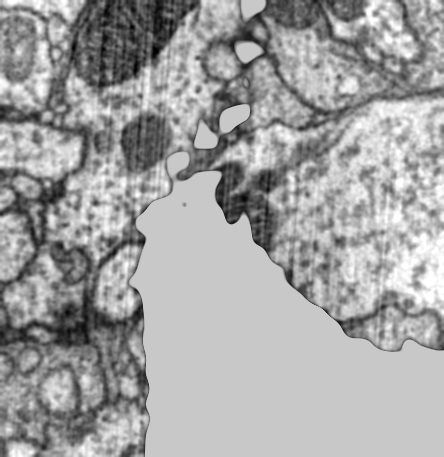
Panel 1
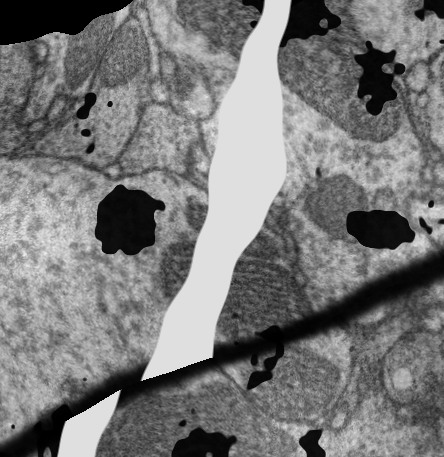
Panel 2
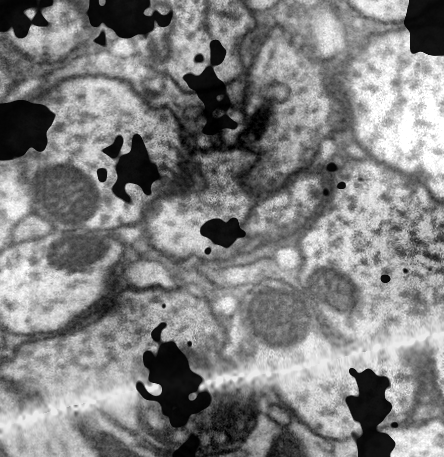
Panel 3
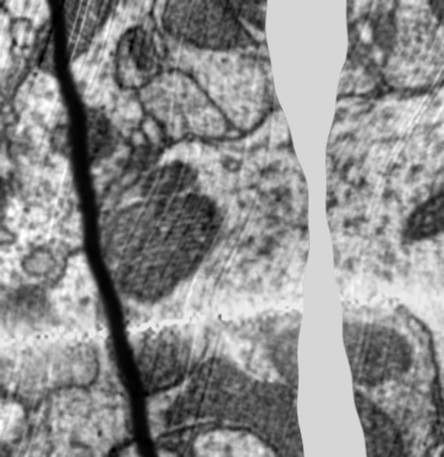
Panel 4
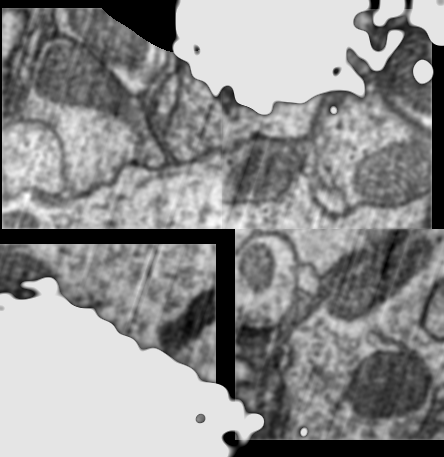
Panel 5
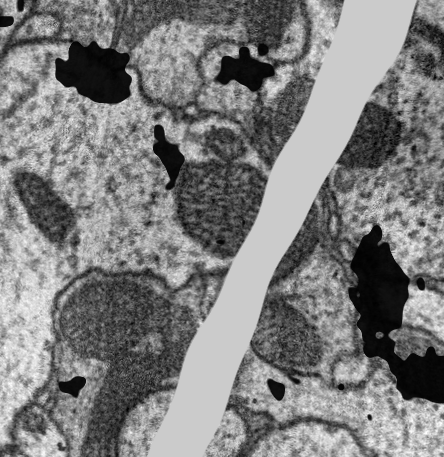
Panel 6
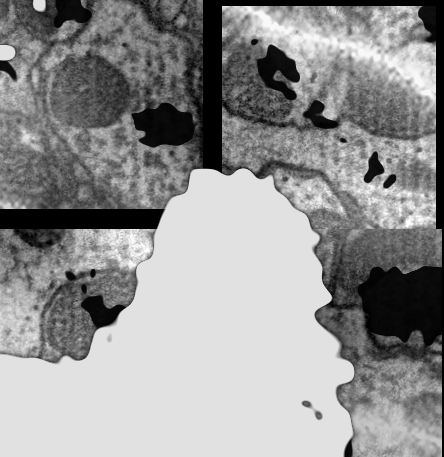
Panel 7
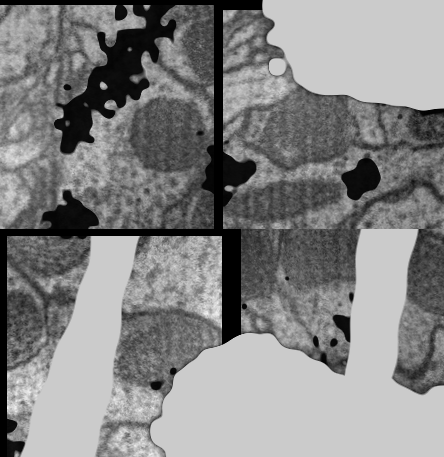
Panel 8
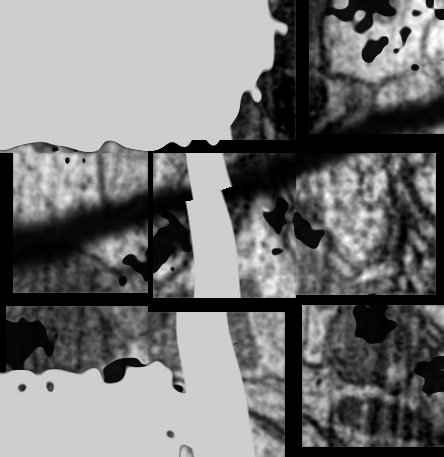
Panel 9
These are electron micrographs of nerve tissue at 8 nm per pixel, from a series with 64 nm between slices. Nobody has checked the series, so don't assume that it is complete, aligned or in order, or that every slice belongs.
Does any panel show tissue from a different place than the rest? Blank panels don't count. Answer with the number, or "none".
3

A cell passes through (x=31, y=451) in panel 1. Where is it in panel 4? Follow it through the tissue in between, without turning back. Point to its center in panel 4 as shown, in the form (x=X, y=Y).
(x=6, y=423)

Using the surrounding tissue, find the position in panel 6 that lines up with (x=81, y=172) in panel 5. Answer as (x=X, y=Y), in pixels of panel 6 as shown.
(x=174, y=80)

